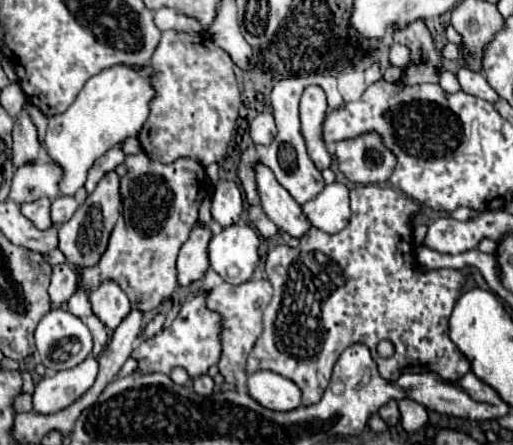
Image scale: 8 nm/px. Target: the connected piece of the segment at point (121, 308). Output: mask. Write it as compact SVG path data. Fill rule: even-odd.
M103 281L97 289L89 291L89 303L93 313L101 319L101 323L109 329L117 329L123 317L131 311L129 297L123 293L117 281Z

